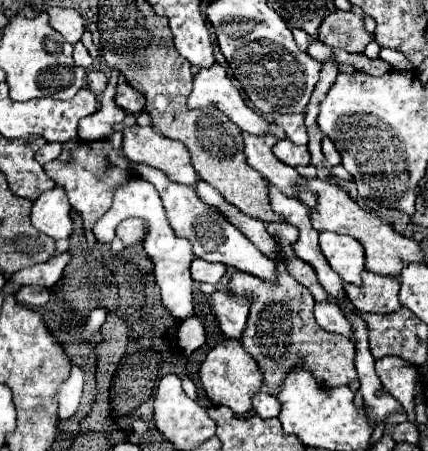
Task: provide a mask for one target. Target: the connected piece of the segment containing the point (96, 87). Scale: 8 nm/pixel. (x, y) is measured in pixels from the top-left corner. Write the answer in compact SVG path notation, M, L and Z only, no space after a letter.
M96 69L88 71L88 75L86 75L86 87L94 95L100 95L106 89L106 83L108 83L108 79L106 79L106 75L102 71L96 71Z

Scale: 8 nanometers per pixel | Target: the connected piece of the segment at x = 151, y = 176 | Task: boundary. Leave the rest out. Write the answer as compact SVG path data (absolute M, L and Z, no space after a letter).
M132 161L132 167L142 179L150 181L156 187L156 191L160 193L162 205L166 209L166 219L168 219L170 227L174 229L174 233L178 237L186 237L186 239L190 240L194 245L194 255L196 257L200 257L204 261L224 263L228 267L250 273L250 275L258 277L258 279L264 279L268 283L276 283L276 277L278 277L276 263L270 257L262 255L258 251L258 247L254 247L246 237L242 237L240 231L234 225L230 225L228 219L218 209L214 209L214 207L206 205L204 201L200 201L194 189L170 181L162 171L158 171L154 167L148 167L144 163L134 163Z

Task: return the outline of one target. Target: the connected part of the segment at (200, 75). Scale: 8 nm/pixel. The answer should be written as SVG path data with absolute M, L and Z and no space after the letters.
M218 63L214 67L210 67L210 69L200 69L194 75L194 89L192 89L190 97L188 97L188 107L190 109L202 109L202 107L210 107L210 105L220 109L222 113L226 113L226 117L232 123L236 123L244 133L250 133L250 135L272 135L272 123L268 123L260 113L252 111L246 105L240 89L232 83L232 79L228 79L224 67L218 65Z

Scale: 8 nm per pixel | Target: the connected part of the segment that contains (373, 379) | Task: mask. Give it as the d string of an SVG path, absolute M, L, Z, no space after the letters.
M346 315L354 323L354 343L356 343L356 371L360 379L360 393L364 397L364 403L370 411L370 421L380 425L388 415L394 415L402 409L402 405L384 391L376 371L374 371L374 359L368 349L368 331L362 319L358 315Z

